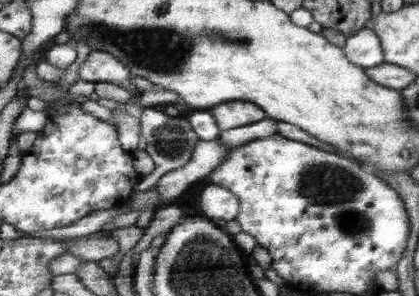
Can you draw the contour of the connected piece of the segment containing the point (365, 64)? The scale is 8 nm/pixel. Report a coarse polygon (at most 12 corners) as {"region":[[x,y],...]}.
{"region":[[368,25],[347,37],[344,52],[364,69],[385,62],[380,38]]}

